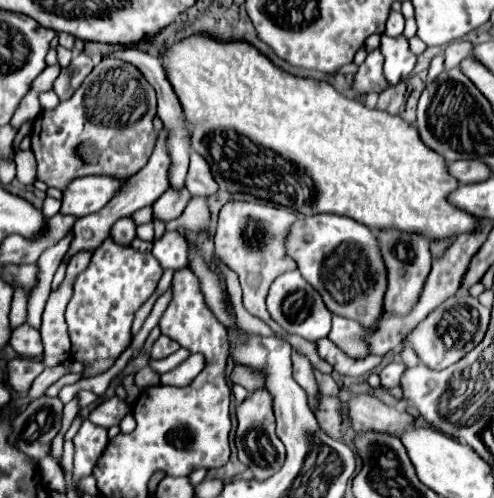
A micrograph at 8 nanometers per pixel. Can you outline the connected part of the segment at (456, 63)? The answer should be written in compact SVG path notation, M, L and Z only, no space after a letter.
M454 41L446 47L446 61L444 67L446 69L454 69L460 67L462 59L466 59L468 55L472 55L472 43L470 41Z

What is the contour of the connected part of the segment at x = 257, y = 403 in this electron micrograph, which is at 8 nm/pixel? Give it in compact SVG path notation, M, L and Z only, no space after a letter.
M256 389L248 393L248 397L236 407L236 417L238 417L238 431L236 431L236 449L238 449L238 459L240 463L248 465L248 469L254 473L258 481L268 479L274 475L286 457L284 445L276 435L276 419L272 411L272 395L268 391Z

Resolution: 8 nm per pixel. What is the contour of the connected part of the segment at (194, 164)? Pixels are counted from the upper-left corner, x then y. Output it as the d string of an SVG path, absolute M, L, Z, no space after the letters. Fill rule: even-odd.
M192 151L192 155L190 155L186 187L194 197L196 195L204 195L204 197L212 195L218 189L218 183L212 179L212 171L210 171L208 163L204 163L204 157L196 155L196 151Z

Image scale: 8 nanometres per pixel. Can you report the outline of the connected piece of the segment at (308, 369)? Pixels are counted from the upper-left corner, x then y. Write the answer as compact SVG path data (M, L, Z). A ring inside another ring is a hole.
M292 347L292 367L294 367L294 379L306 389L308 393L308 403L314 409L316 399L318 399L318 387L314 379L314 367L306 355L302 355L296 347Z

